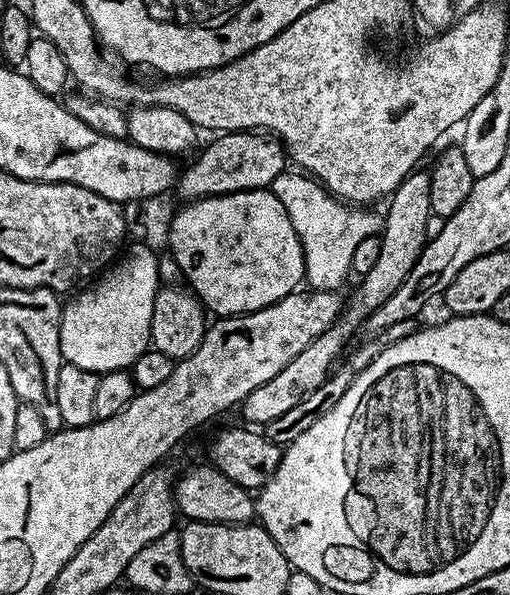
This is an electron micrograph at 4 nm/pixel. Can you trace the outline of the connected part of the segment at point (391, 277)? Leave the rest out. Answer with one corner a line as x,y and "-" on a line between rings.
416,169
405,177
405,181
401,181
401,185
397,185
397,189
385,203
387,209
385,208
381,232
380,257
374,262
373,269
358,280
359,288
352,293
351,299
349,295
343,311
332,327
325,329
321,337
305,345
305,349
301,349
301,353
297,353
297,357
293,357
293,361
289,361
289,365
285,365
285,369
277,373
277,377
269,377
265,385
253,389
253,393
243,398
241,412
248,419
244,419
248,424
272,423
277,417
285,417
285,413
289,413
289,409
293,409
293,405
297,405
305,396
313,394
331,375
337,360
344,354
343,346
350,341
351,334
355,330
358,332
366,319
381,305
385,305
385,301
389,301
389,297
397,293
405,277
409,277
429,238
427,226
433,222
429,205
430,180
431,176
426,170

